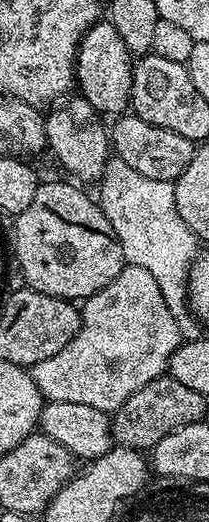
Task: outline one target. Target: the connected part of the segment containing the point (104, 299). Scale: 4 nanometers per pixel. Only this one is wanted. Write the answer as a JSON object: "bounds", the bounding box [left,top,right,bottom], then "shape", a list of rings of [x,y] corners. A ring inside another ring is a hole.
{"bounds":[30,263,186,411],"shape":[[[144,263],[125,264],[118,279],[110,279],[102,291],[83,298],[80,309],[80,330],[62,351],[42,359],[42,363],[31,366],[30,372],[38,391],[45,402],[51,403],[87,403],[89,407],[98,407],[105,411],[114,411],[138,387],[146,387],[158,377],[169,372],[169,361],[177,348],[184,344],[186,335],[179,329],[178,323],[164,298],[164,289],[160,281]]]}

